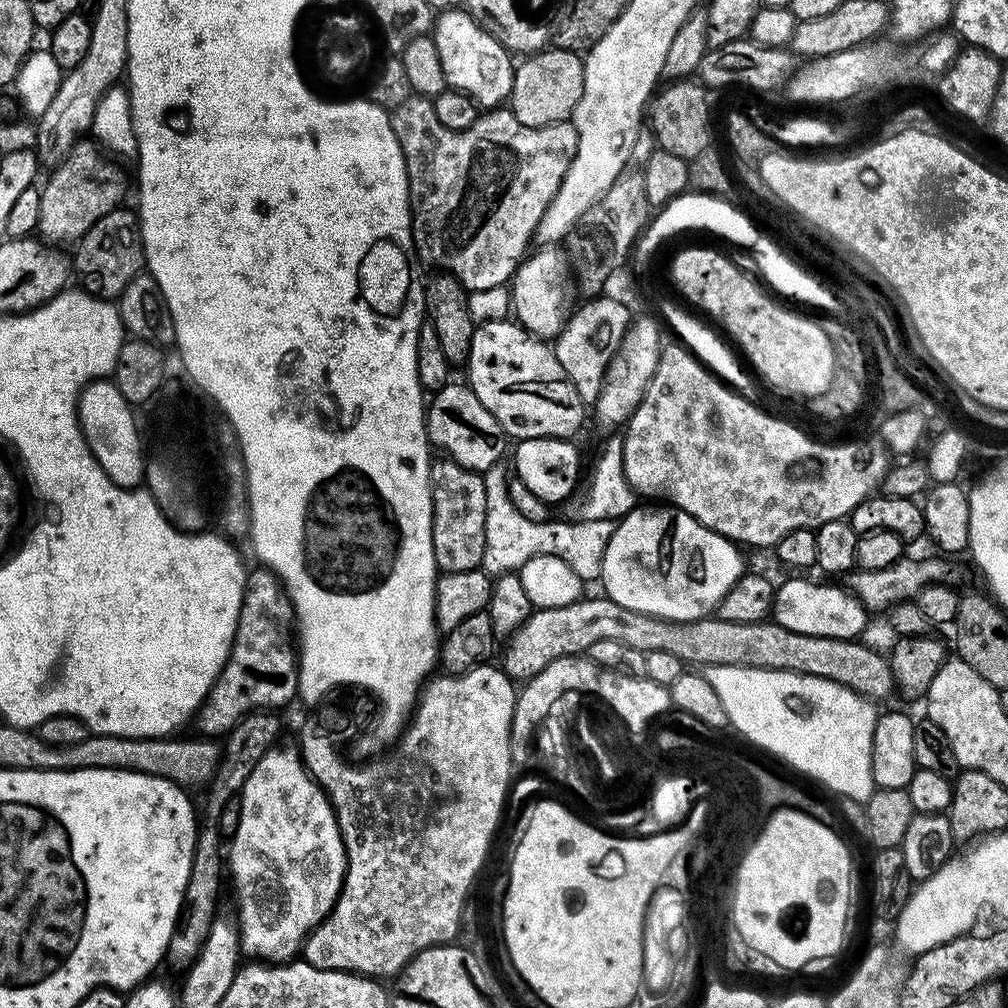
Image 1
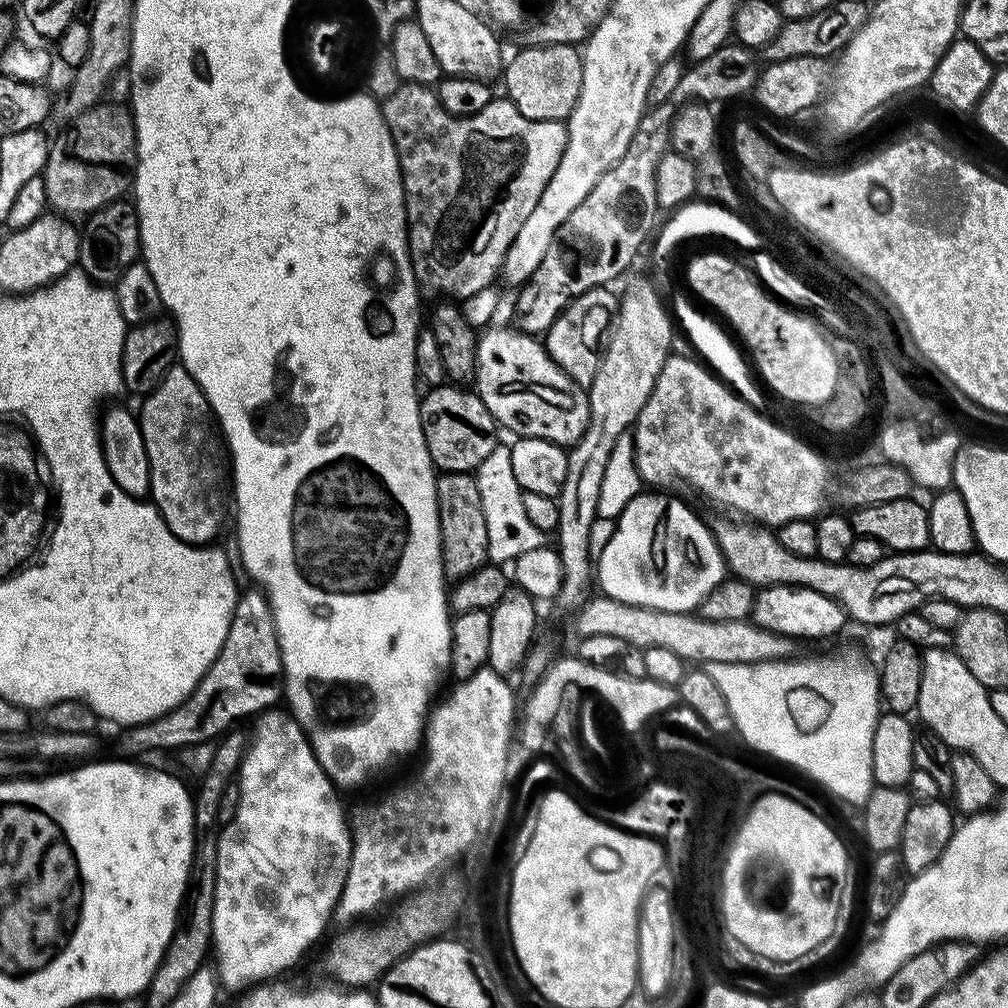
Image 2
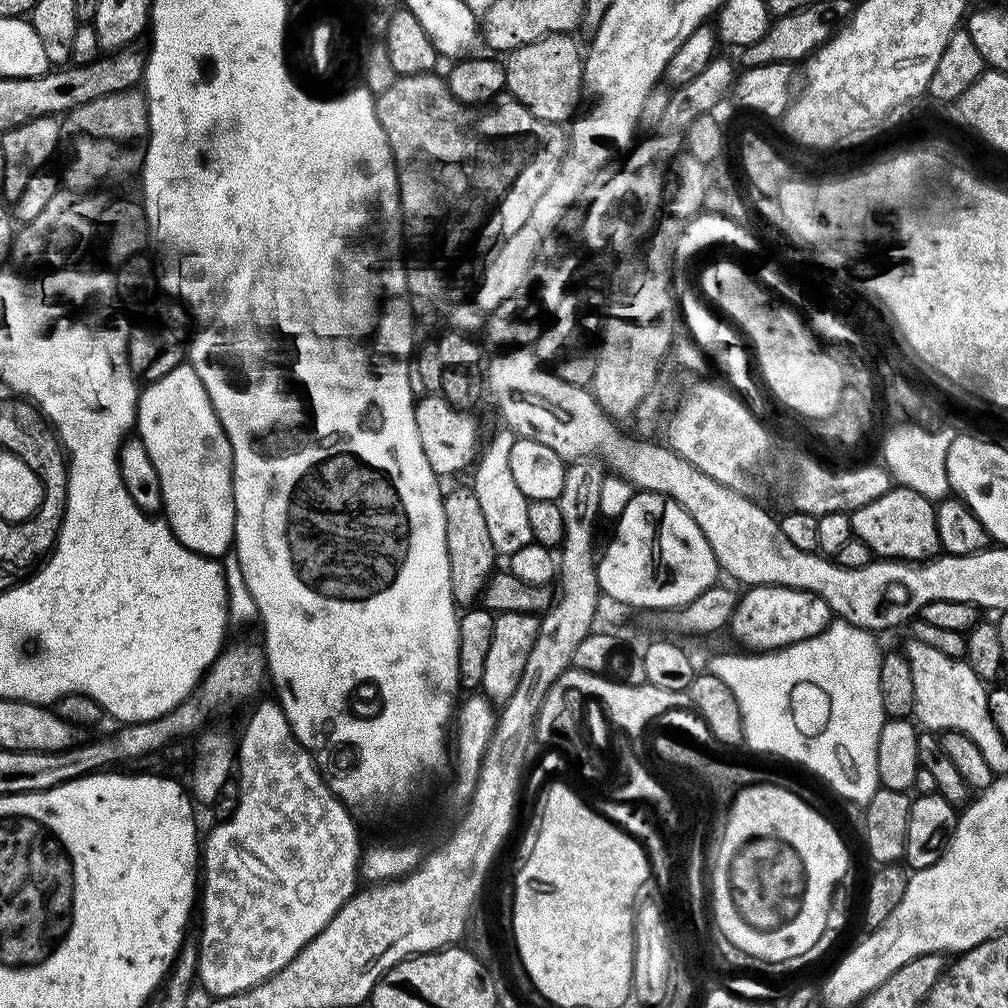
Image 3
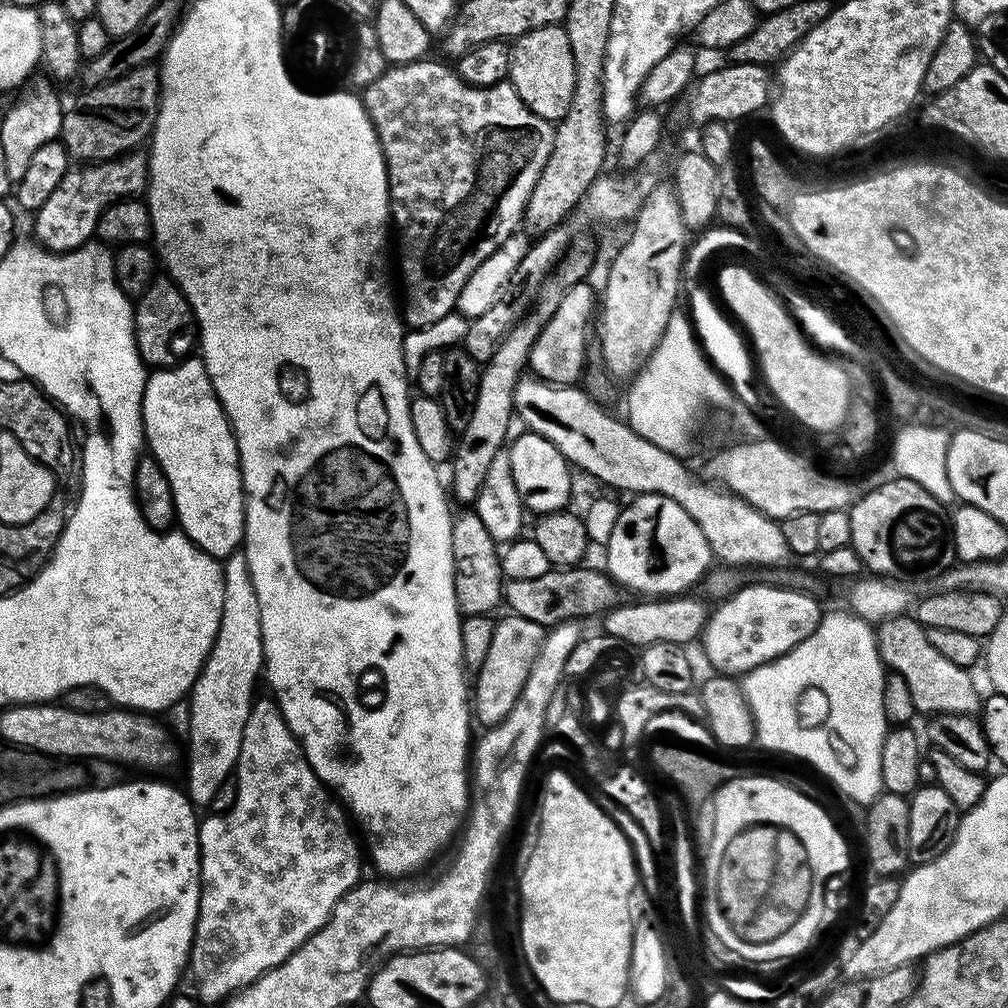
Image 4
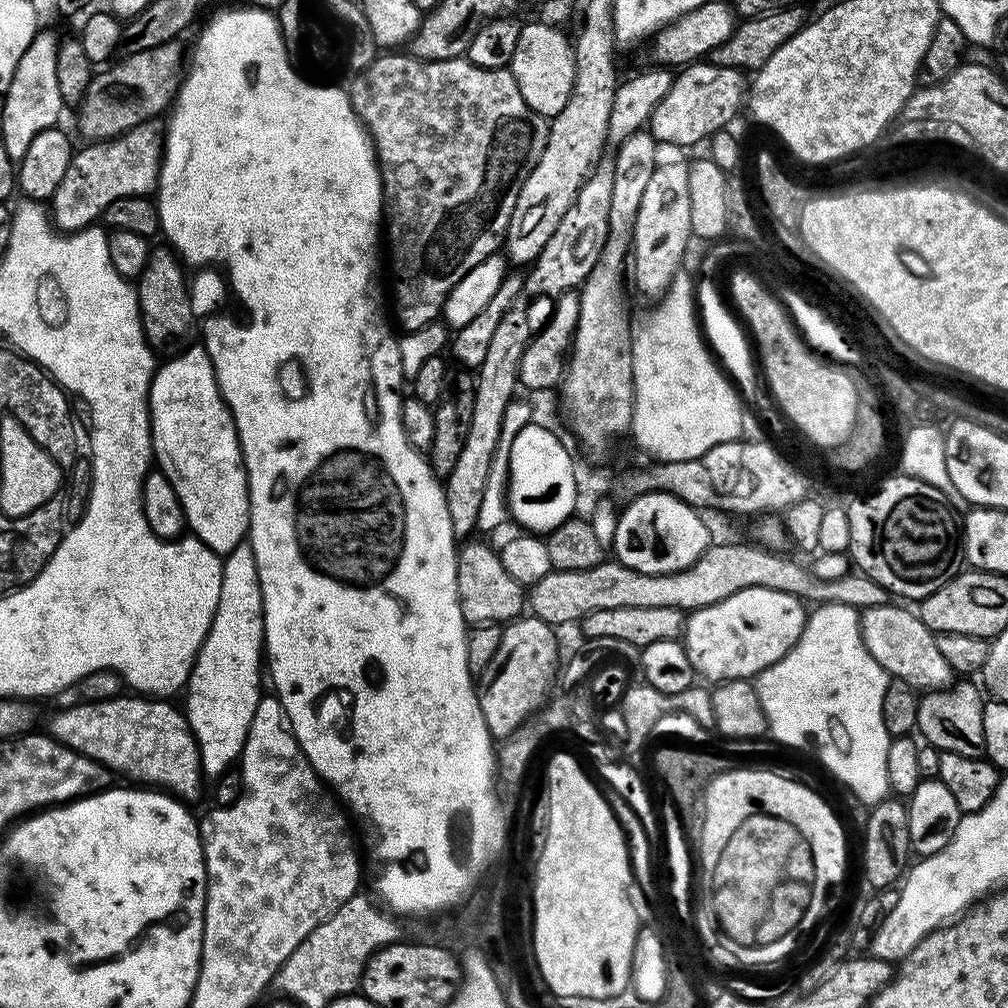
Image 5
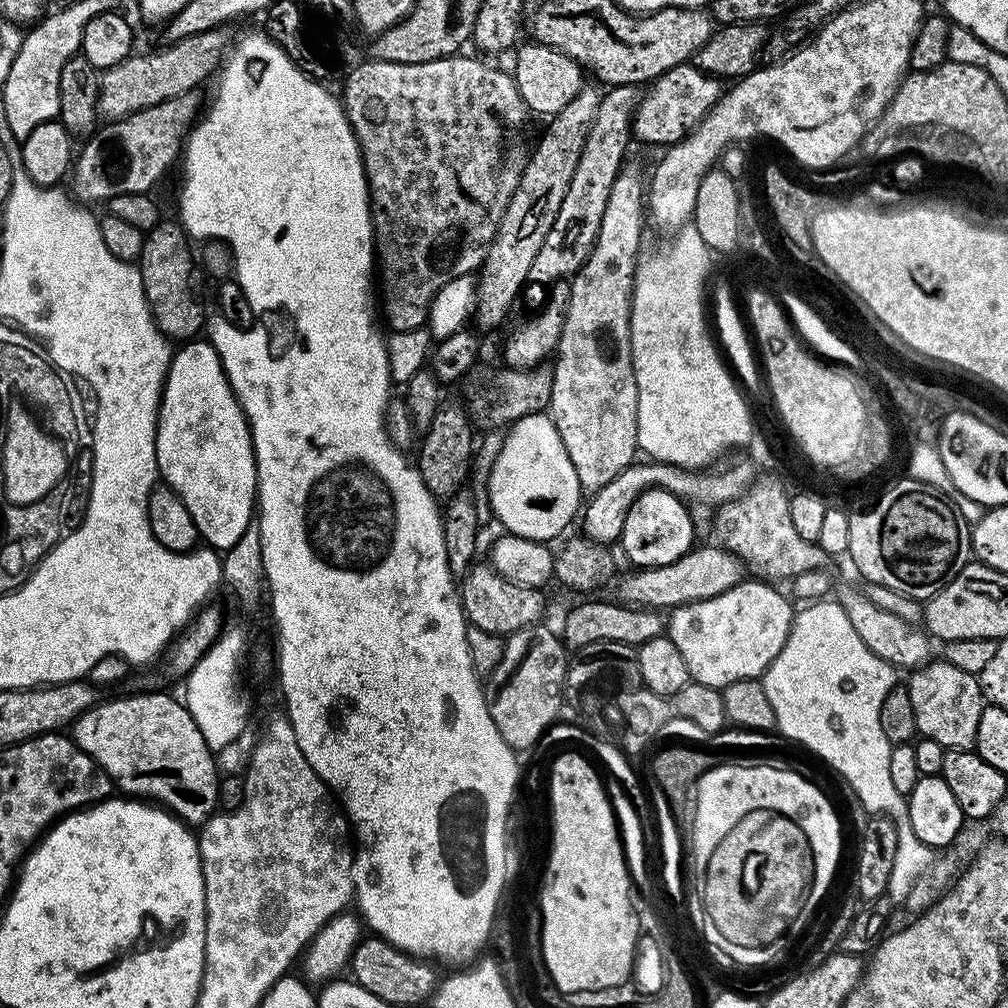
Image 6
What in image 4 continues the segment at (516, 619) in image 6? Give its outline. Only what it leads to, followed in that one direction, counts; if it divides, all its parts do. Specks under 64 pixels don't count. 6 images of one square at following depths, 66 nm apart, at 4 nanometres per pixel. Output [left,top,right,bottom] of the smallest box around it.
[452,510,506,616]

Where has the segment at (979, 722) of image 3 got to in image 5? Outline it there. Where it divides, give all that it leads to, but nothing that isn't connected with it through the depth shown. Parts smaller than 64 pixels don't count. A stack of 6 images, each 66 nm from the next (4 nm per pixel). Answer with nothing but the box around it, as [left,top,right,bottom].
[860,602,954,690]

